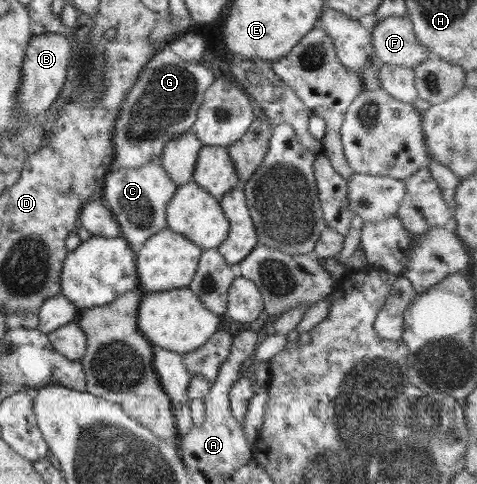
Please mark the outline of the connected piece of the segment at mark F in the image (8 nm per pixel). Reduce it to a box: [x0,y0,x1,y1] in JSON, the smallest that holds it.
[372,16,432,68]

